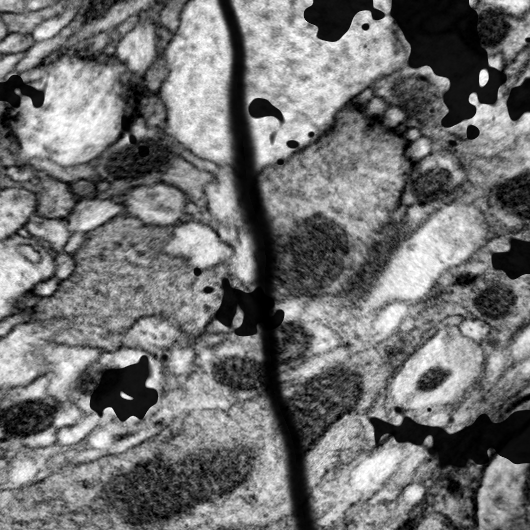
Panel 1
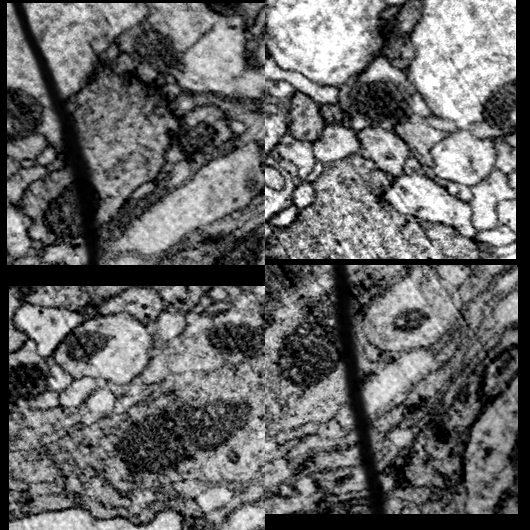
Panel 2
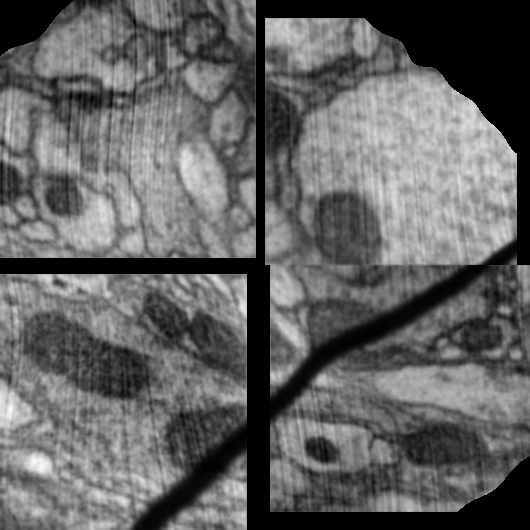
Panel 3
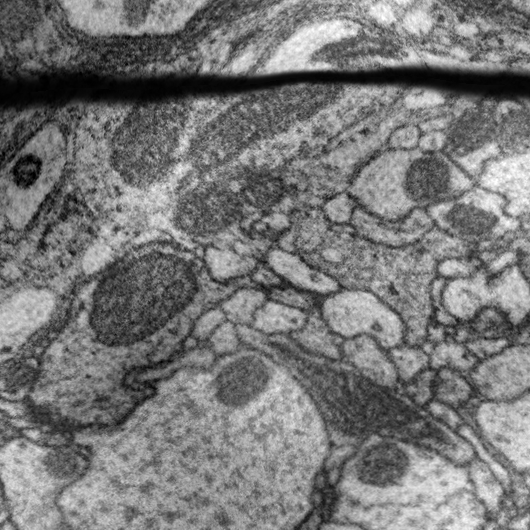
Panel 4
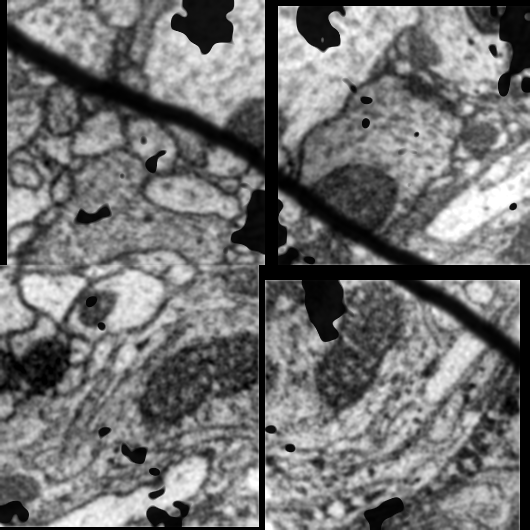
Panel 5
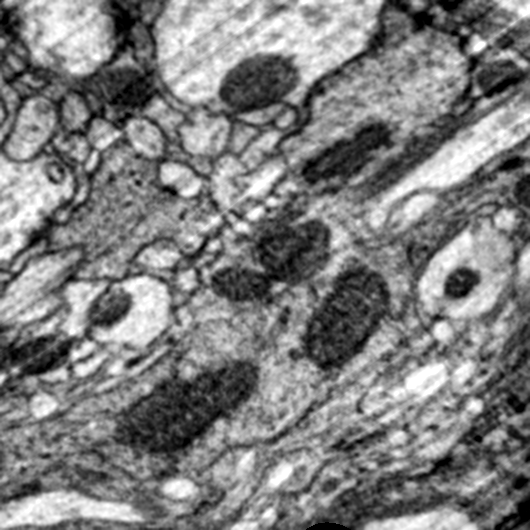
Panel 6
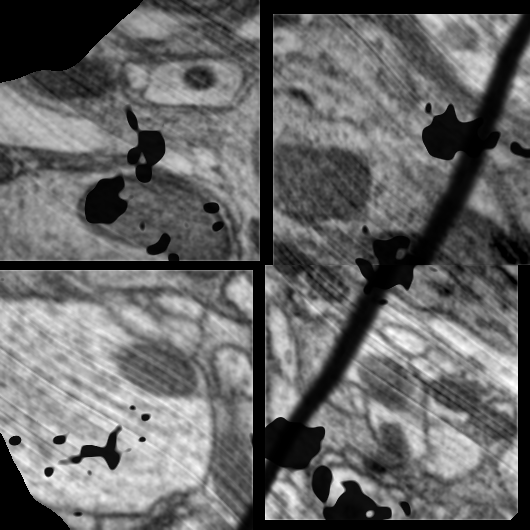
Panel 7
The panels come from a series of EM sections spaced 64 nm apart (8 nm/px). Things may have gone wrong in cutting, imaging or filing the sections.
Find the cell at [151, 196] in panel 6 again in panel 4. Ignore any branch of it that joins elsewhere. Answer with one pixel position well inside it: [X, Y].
[401, 278]

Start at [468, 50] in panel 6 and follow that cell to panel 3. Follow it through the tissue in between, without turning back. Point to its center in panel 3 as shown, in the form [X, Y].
[502, 306]

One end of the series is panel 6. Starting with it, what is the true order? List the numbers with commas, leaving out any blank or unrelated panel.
6, 1, 2, 5, 3, 7, 4

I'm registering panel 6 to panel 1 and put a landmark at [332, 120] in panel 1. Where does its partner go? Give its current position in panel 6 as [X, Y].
[380, 22]

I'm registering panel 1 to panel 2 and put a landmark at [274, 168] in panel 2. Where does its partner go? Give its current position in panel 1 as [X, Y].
[26, 245]

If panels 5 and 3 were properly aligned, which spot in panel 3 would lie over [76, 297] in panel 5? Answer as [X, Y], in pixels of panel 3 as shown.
[65, 179]

